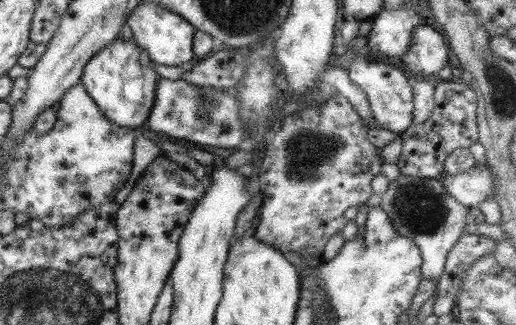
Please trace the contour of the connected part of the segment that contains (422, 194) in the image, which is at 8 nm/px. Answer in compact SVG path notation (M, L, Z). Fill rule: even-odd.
M399 175L389 181L381 194L371 193L365 208L381 207L391 220L397 234L409 238L419 248L421 254L420 271L423 279L435 279L436 283L443 271L444 263L459 236L467 227L467 208L455 202L443 189L440 178L409 177Z

